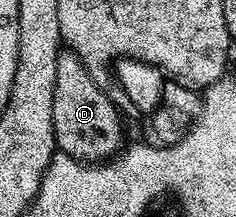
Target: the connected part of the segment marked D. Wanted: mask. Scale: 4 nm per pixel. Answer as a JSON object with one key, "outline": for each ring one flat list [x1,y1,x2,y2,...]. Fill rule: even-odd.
{"outline":[[71,51,60,52,54,78,54,139,59,152,81,163,103,163,117,156,125,144,120,113,92,77,93,70,84,66,80,56]]}

